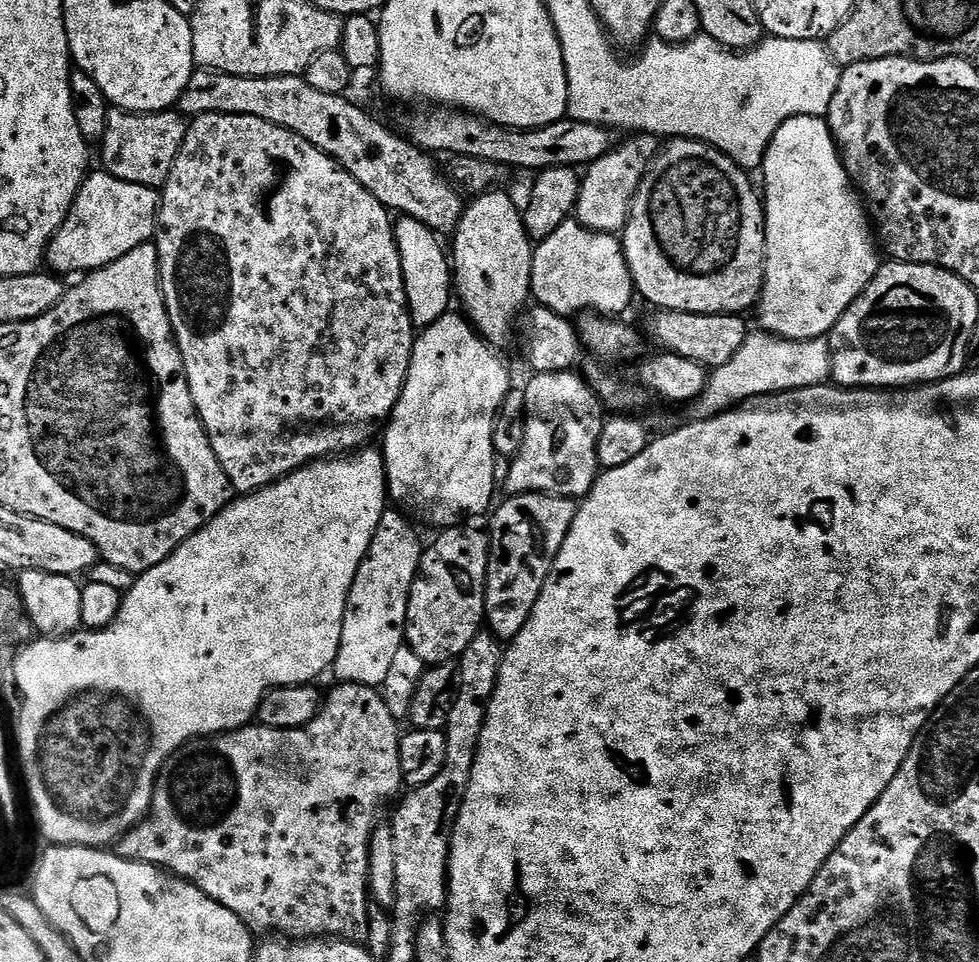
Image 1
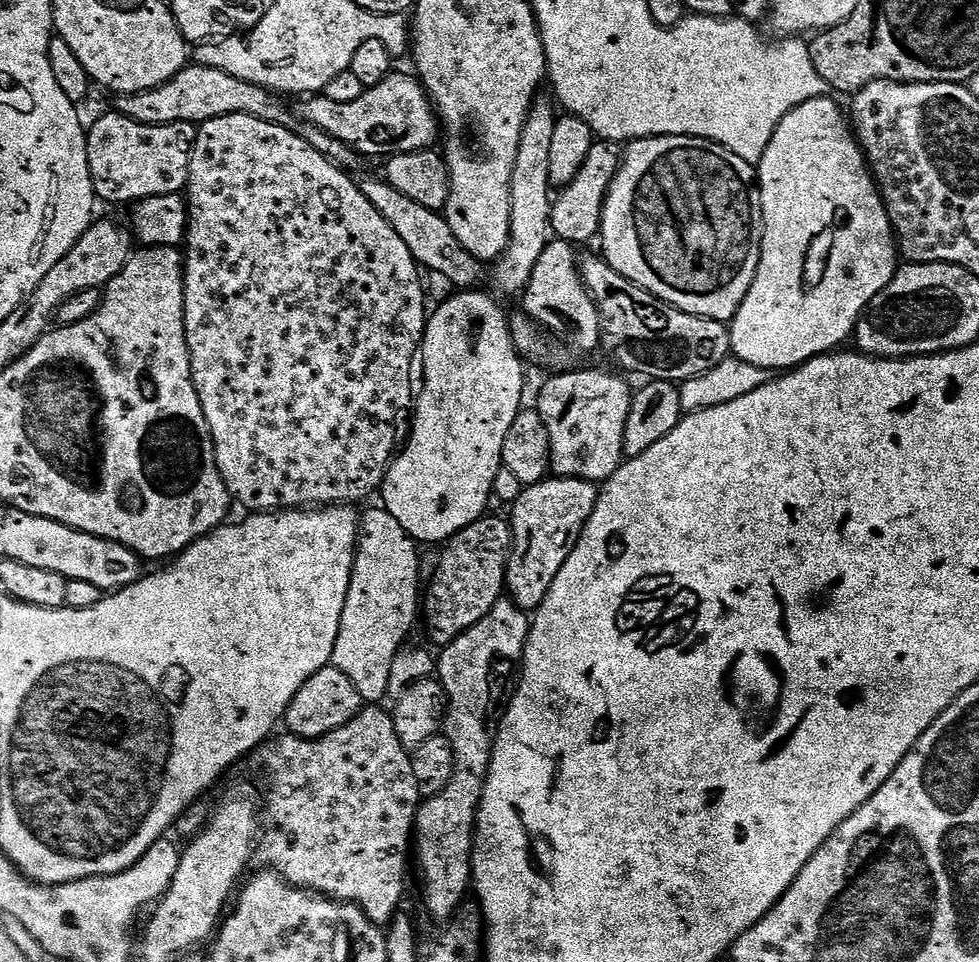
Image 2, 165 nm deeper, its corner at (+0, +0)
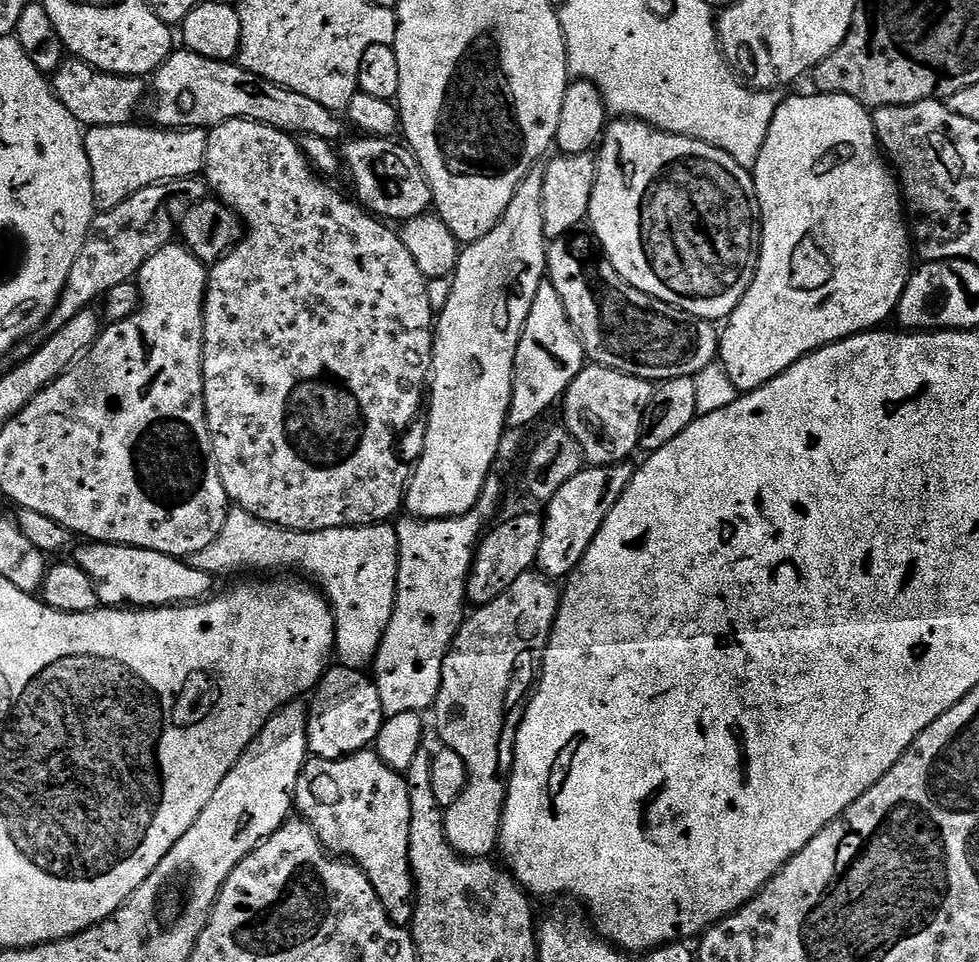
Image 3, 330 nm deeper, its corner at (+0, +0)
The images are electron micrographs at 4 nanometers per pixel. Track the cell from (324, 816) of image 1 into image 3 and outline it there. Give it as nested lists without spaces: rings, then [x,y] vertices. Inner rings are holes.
[[[374,750],[355,752],[341,760],[310,758],[298,778],[294,808],[304,815],[301,817],[332,855],[351,860],[367,874],[386,914],[399,928],[408,928],[416,909],[416,879],[412,877],[410,866],[410,790],[407,779],[390,770]]]

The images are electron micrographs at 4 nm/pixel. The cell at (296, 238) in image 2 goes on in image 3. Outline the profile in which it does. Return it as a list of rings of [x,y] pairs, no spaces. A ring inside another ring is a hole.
[[[227,120],[217,128],[208,132],[208,145],[206,146],[206,162],[204,163],[203,179],[209,189],[214,193],[215,199],[221,204],[231,208],[240,217],[246,235],[240,243],[233,244],[231,250],[217,262],[208,268],[208,289],[204,295],[204,405],[206,406],[206,422],[210,430],[210,438],[214,446],[214,458],[218,462],[218,474],[222,478],[222,486],[226,490],[229,501],[235,507],[246,510],[254,518],[258,518],[267,524],[273,524],[275,528],[287,528],[289,532],[321,532],[322,530],[334,530],[335,528],[357,528],[367,524],[383,524],[391,521],[392,515],[399,508],[403,509],[406,504],[406,493],[410,479],[409,465],[400,461],[396,453],[396,435],[404,432],[412,424],[412,419],[420,412],[420,403],[425,403],[426,389],[430,384],[432,370],[432,346],[434,343],[434,308],[432,312],[432,296],[428,293],[429,281],[418,270],[418,262],[406,250],[404,243],[400,241],[399,231],[391,232],[389,225],[383,219],[377,218],[371,212],[365,210],[355,199],[343,196],[336,188],[331,188],[327,179],[321,178],[314,171],[308,159],[302,154],[299,143],[289,133],[271,128],[265,124],[259,124],[253,120]]]

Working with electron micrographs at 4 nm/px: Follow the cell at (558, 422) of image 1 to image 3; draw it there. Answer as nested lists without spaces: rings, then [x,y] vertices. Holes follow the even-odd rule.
[[[593,363],[585,366],[578,378],[570,382],[562,401],[562,424],[578,442],[589,465],[601,468],[607,464],[622,464],[632,451],[635,453],[639,449],[642,418],[646,414],[646,406],[650,406],[653,391],[651,380]]]

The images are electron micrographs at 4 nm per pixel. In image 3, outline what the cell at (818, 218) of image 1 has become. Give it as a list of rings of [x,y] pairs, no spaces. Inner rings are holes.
[[[792,96],[785,99],[770,122],[770,130],[764,139],[762,150],[756,159],[754,179],[756,193],[760,203],[762,231],[760,233],[760,261],[754,274],[754,282],[746,290],[742,302],[733,310],[726,321],[726,327],[720,336],[719,363],[724,365],[726,374],[730,374],[730,382],[734,382],[737,393],[752,392],[761,388],[774,377],[781,376],[794,362],[804,356],[824,348],[827,344],[837,344],[860,332],[870,332],[881,327],[883,320],[892,320],[896,308],[900,304],[902,294],[908,285],[908,278],[914,271],[914,245],[910,239],[910,225],[906,219],[906,209],[902,203],[902,189],[890,167],[889,161],[882,155],[876,131],[872,125],[872,112],[854,98],[849,96]]]

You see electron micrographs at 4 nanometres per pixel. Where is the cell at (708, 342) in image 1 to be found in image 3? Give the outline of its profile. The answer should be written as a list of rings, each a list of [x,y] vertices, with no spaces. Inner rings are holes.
[[[569,234],[549,243],[546,276],[562,297],[562,306],[566,306],[591,363],[653,382],[697,376],[713,364],[720,351],[713,321],[692,316],[630,286],[606,259],[595,236],[580,235]]]

